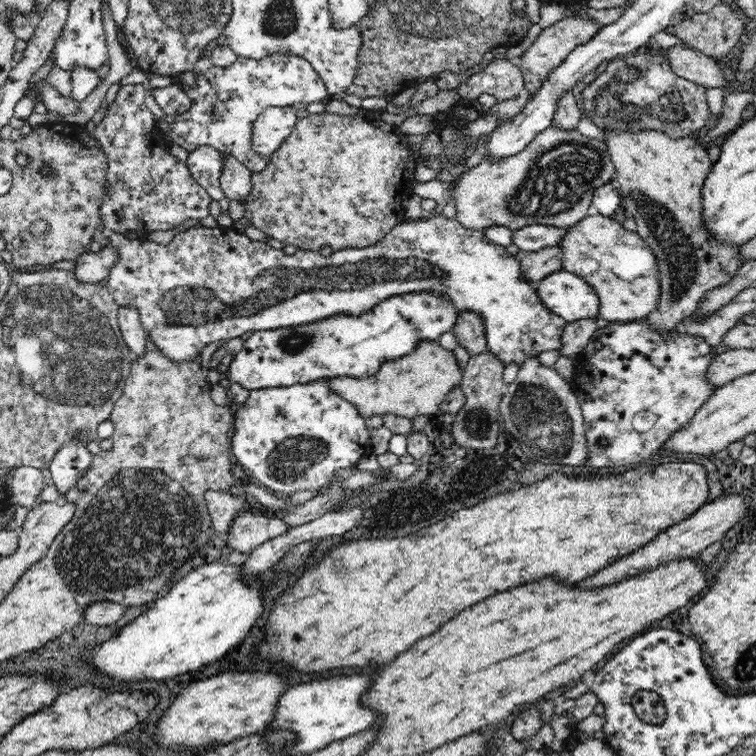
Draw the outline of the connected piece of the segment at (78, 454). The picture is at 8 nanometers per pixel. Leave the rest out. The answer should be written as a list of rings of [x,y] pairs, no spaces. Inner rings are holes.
[[[74,440],[60,447],[49,468],[56,492],[65,495],[74,488],[79,472],[90,466],[92,457],[81,440]]]

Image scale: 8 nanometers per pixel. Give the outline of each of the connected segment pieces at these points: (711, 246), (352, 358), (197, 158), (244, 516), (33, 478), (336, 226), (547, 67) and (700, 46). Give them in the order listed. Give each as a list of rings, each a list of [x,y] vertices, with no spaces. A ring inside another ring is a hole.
[[[602,130],[602,141],[606,143],[614,164],[613,182],[620,191],[625,214],[636,221],[637,233],[653,250],[658,261],[661,295],[658,306],[646,318],[646,323],[650,331],[656,331],[658,334],[670,332],[681,320],[691,316],[706,292],[732,280],[738,268],[743,265],[738,259],[739,247],[716,241],[706,233],[702,225],[701,190],[713,163],[708,159],[707,147],[694,136],[673,139],[659,130]]]
[[[424,291],[391,296],[367,313],[362,313],[357,317],[336,315],[302,326],[254,331],[248,339],[243,341],[243,349],[233,356],[232,364],[224,375],[224,383],[238,382],[246,390],[252,391],[259,390],[259,388],[309,384],[320,379],[336,379],[342,376],[370,377],[376,374],[382,364],[388,360],[410,354],[420,340],[436,341],[440,334],[452,331],[458,315],[458,312],[454,310],[454,305],[446,297]]]
[[[199,146],[188,157],[187,168],[193,179],[206,189],[212,202],[225,197],[220,177],[226,166],[226,154],[211,146]]]
[[[240,513],[233,521],[227,534],[222,537],[231,550],[250,554],[267,540],[284,535],[286,523],[268,514]]]
[[[32,466],[18,467],[14,476],[8,480],[8,485],[13,503],[26,508],[39,503],[38,495],[45,486],[42,471]]]
[[[324,111],[317,114],[304,113],[296,121],[290,136],[280,145],[280,148],[273,152],[270,157],[270,164],[263,172],[253,173],[251,181],[253,184],[252,192],[243,202],[245,206],[245,217],[251,220],[251,224],[260,228],[262,232],[268,234],[269,238],[280,240],[284,245],[296,246],[303,251],[320,252],[323,246],[330,246],[333,251],[344,250],[345,248],[364,248],[375,245],[382,240],[398,223],[405,220],[403,202],[408,200],[413,194],[415,183],[414,174],[416,169],[416,155],[412,155],[405,134],[398,126],[379,121],[376,116],[361,118],[346,116]]]
[[[563,18],[558,24],[550,26],[540,32],[540,35],[535,38],[531,46],[520,55],[520,64],[518,68],[522,71],[524,77],[525,89],[531,93],[540,88],[540,84],[550,72],[557,66],[560,66],[567,56],[577,47],[586,44],[592,37],[594,37],[602,28],[594,19],[585,20],[585,18]]]
[[[716,5],[710,12],[700,13],[685,19],[678,25],[674,25],[674,37],[681,40],[682,45],[699,50],[706,56],[714,59],[718,65],[736,46],[739,46],[739,38],[743,34],[743,23],[738,19],[734,10],[725,5]]]

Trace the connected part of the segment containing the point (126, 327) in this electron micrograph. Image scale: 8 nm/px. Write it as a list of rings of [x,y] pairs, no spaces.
[[[131,304],[119,306],[119,329],[136,359],[146,352],[147,332],[142,326],[141,316],[138,309]]]

